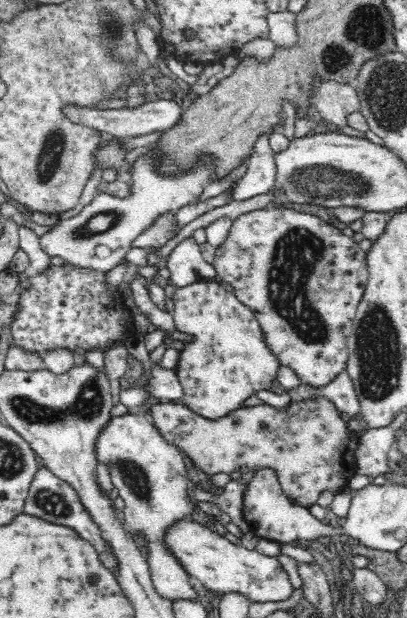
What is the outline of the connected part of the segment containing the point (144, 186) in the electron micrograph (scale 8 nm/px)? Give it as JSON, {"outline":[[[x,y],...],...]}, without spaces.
{"outline":[[[138,157],[138,164],[134,166],[134,174],[131,175],[130,189],[132,196],[126,200],[118,200],[114,195],[110,196],[109,192],[104,193],[104,200],[94,200],[90,206],[82,208],[74,216],[66,220],[58,221],[52,225],[50,230],[46,230],[42,236],[39,236],[38,244],[44,254],[48,256],[60,256],[66,261],[78,263],[82,266],[91,266],[95,270],[112,270],[124,259],[124,255],[134,246],[134,240],[142,232],[143,228],[155,217],[168,208],[182,207],[182,204],[190,202],[196,198],[206,184],[208,172],[198,172],[198,174],[184,174],[184,178],[156,178],[153,172],[148,170],[144,163],[144,157]]]}

